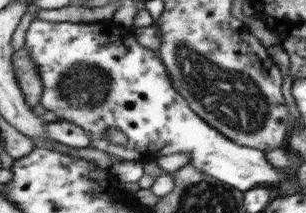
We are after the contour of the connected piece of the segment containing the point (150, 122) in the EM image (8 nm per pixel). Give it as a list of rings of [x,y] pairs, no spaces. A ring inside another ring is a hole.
[[[35,17],[26,31],[24,46],[29,49],[29,56],[32,62],[35,62],[38,67],[38,72],[42,79],[44,90],[40,101],[41,105],[43,105],[47,111],[55,113],[59,120],[67,120],[67,122],[71,122],[83,128],[91,136],[92,146],[99,150],[103,150],[111,155],[115,154],[115,156],[120,156],[125,161],[138,161],[143,164],[145,164],[145,162],[156,162],[161,156],[175,154],[175,152],[183,152],[190,157],[189,164],[195,166],[195,168],[203,171],[203,173],[210,177],[226,182],[229,186],[232,186],[243,194],[257,186],[279,184],[284,181],[288,175],[286,172],[281,172],[279,168],[275,168],[275,166],[269,164],[267,158],[265,158],[265,152],[262,150],[232,142],[229,138],[226,138],[223,134],[216,131],[215,128],[209,126],[207,122],[204,122],[198,114],[195,114],[189,107],[189,104],[174,90],[161,58],[157,57],[157,54],[155,54],[151,48],[145,48],[145,46],[141,46],[141,44],[137,42],[132,28],[121,27],[118,24],[106,21],[93,21],[91,23],[50,22]],[[111,127],[115,127],[115,129],[119,129],[119,131],[125,134],[129,141],[127,146],[113,145],[107,138],[103,137],[103,134],[107,129],[111,129]]]

